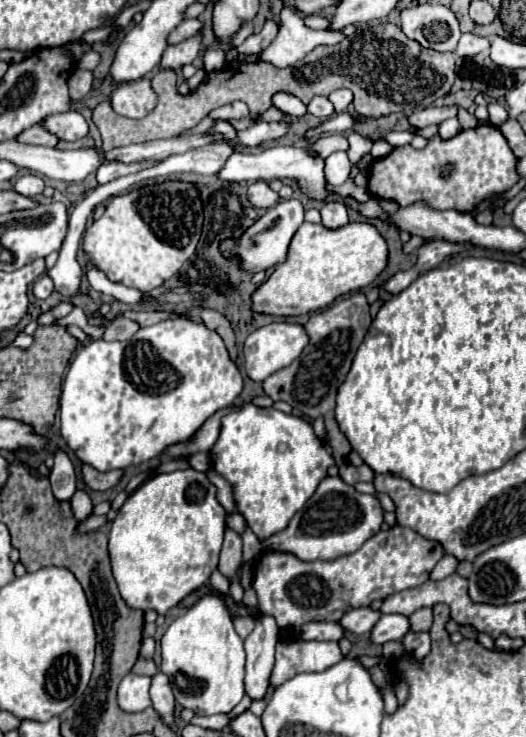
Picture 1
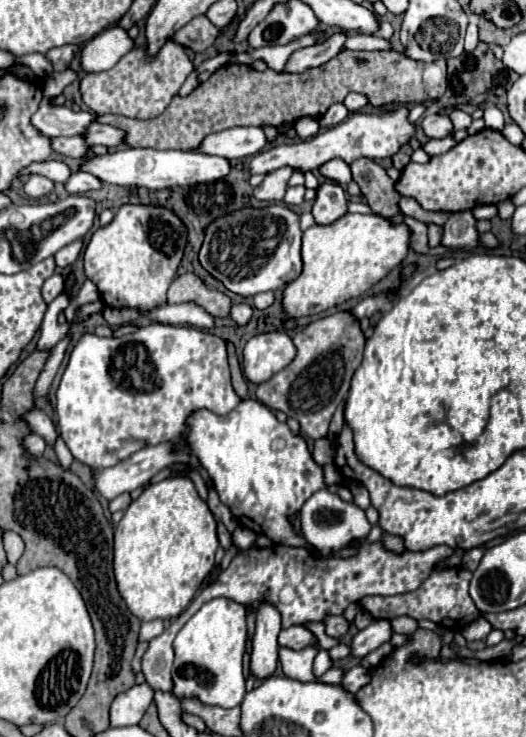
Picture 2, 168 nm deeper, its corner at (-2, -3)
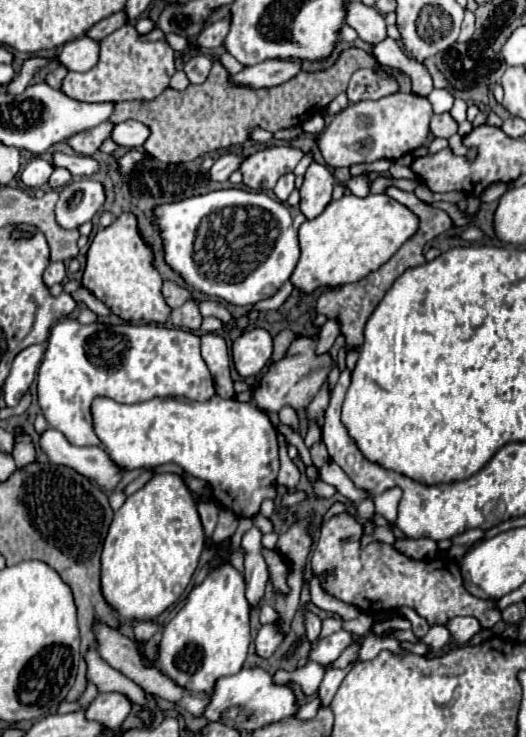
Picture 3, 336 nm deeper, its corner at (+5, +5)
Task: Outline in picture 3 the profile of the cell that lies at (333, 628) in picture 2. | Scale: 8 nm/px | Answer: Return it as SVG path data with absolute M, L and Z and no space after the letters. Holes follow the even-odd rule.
M304 613L304 625L306 625L306 637L312 643L322 631L322 621L312 613Z

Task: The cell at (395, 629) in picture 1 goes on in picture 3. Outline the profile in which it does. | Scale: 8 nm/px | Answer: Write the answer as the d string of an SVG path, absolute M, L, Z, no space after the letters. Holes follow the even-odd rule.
M340 629L336 633L332 633L330 637L322 639L318 643L318 647L310 651L310 659L314 659L316 663L324 663L324 665L332 663L342 655L342 651L348 645L352 645L352 641L354 641L354 635L350 631L346 631L346 629Z

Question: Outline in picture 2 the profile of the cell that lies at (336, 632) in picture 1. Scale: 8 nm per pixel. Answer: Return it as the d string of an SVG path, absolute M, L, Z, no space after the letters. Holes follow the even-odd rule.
M301 625L281 629L277 641L279 641L279 647L287 647L287 649L295 649L295 651L303 649L303 647L307 647L311 643L317 643L315 635L311 631L307 631L305 627L301 627Z

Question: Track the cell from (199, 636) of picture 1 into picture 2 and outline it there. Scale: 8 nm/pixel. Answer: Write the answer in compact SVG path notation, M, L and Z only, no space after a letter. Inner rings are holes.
M217 597L207 601L177 633L173 641L175 665L173 665L173 693L177 697L197 697L205 705L237 707L245 695L243 677L243 653L245 653L245 605Z

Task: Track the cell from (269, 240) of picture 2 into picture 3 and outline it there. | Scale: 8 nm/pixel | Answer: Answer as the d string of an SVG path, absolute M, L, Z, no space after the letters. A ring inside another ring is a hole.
M224 189L224 191L212 191L206 195L190 197L178 203L160 205L156 209L158 221L156 227L162 233L164 239L164 251L166 251L166 263L182 275L186 285L192 289L200 289L212 299L228 301L234 305L254 305L260 299L266 299L274 295L292 275L298 257L298 235L292 227L292 215L288 207L272 199L270 195L258 191L242 191L242 189Z

